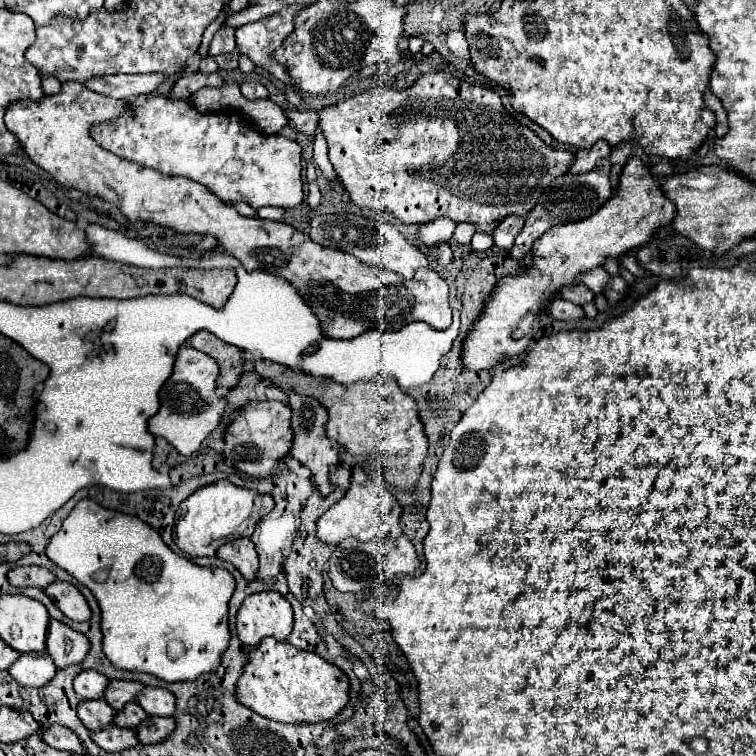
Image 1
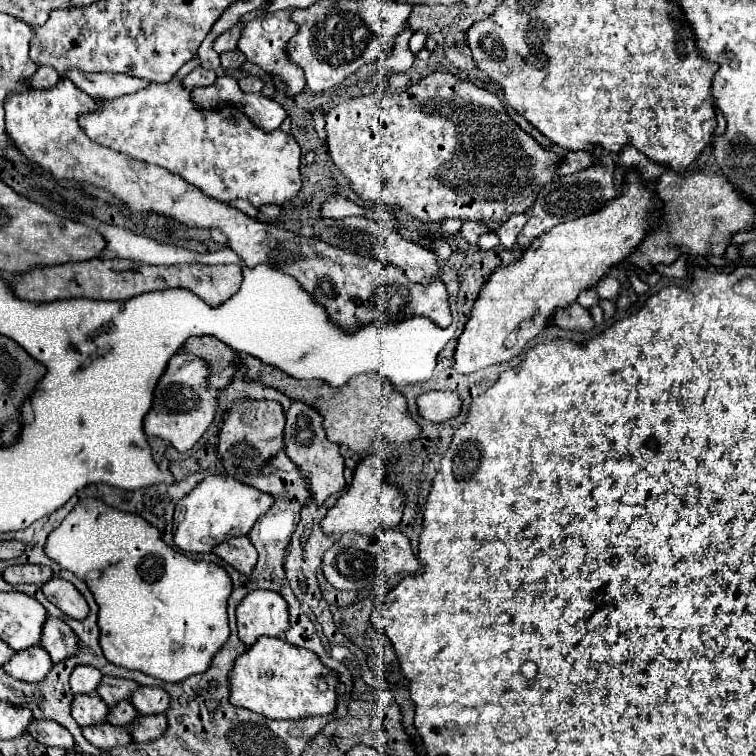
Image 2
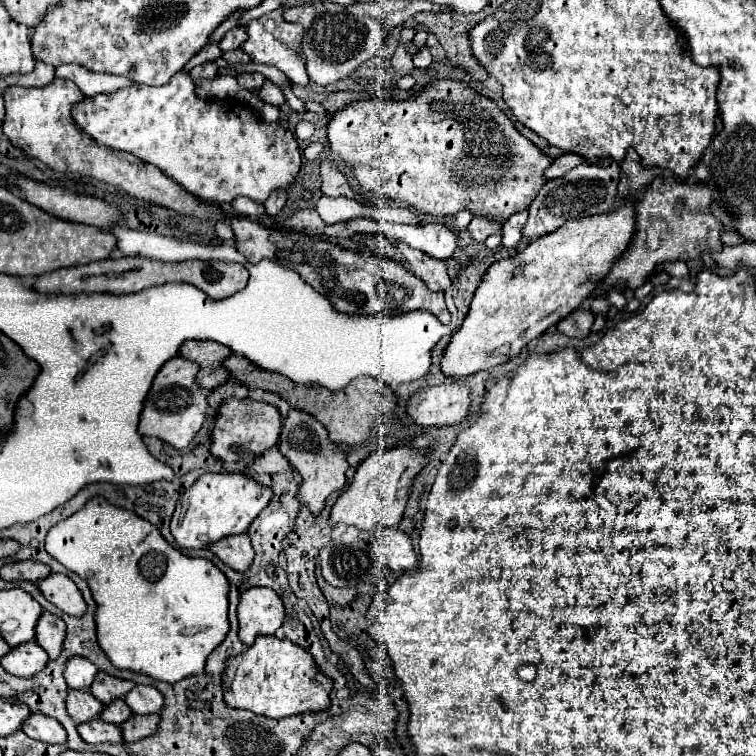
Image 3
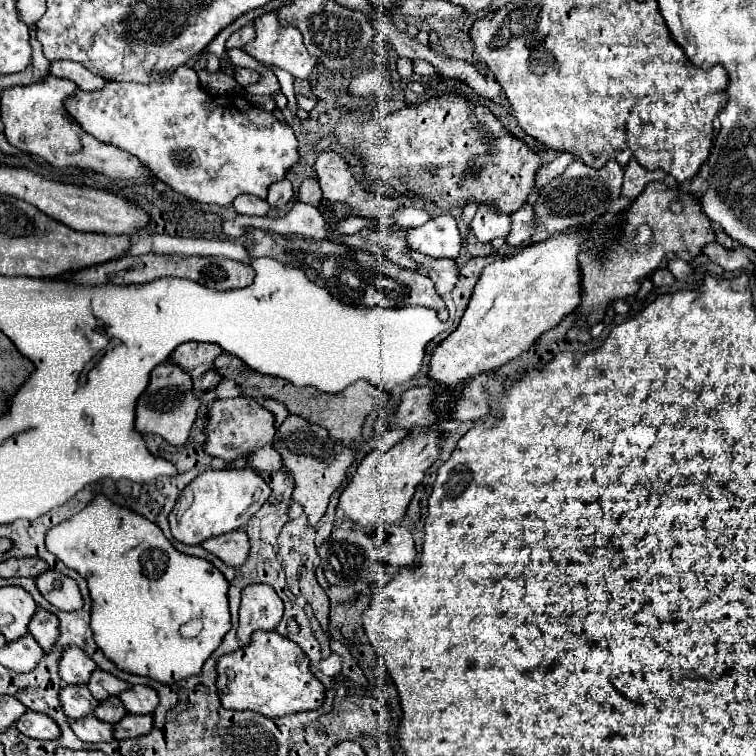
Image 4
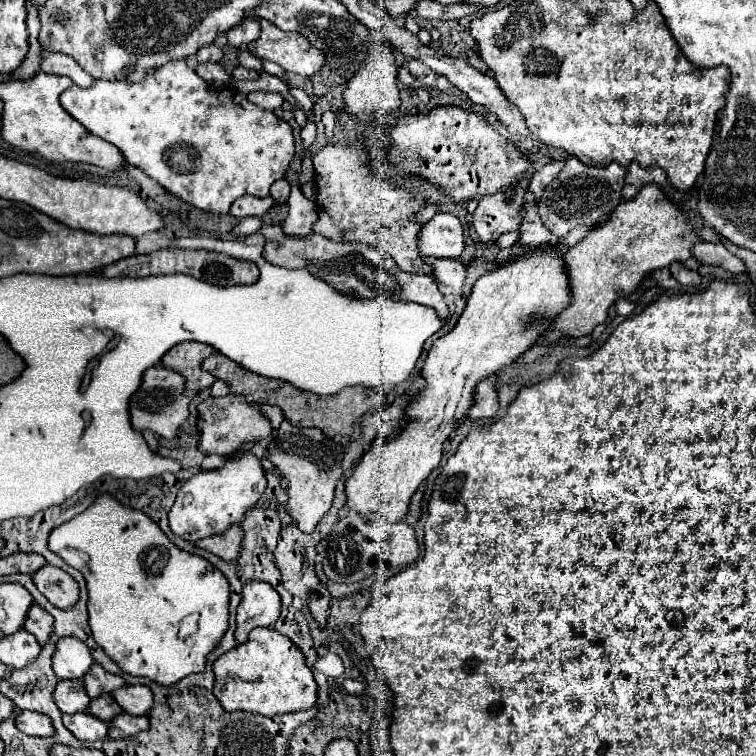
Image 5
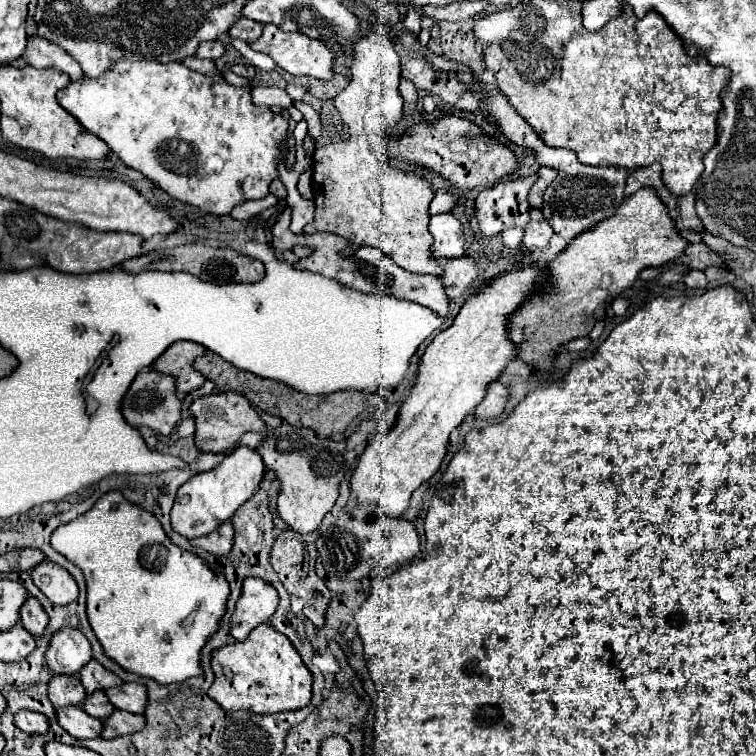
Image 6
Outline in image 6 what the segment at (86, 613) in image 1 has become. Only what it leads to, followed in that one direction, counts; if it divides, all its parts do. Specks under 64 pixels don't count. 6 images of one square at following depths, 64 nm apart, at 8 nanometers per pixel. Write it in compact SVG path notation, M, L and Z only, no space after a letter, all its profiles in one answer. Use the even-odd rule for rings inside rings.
M44 560L38 566L34 566L30 576L52 604L64 606L78 596L78 586L70 572L50 560Z

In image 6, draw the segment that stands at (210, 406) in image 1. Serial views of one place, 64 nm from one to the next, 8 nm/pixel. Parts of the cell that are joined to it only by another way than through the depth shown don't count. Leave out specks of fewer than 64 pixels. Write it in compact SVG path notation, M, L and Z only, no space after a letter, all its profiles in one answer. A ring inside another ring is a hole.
M142 370L126 390L120 410L124 420L138 428L138 426L148 426L158 434L168 436L172 428L180 422L180 412L182 412L182 402L174 396L174 378L166 378L166 374L154 374L154 370Z

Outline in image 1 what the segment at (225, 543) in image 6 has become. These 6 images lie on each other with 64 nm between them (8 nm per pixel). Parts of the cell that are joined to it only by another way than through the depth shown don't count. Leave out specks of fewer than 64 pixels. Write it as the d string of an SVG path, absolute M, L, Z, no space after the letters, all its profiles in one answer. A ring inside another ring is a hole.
M236 538L226 542L218 548L216 556L224 562L232 562L246 580L254 580L254 574L258 572L258 554L250 538Z

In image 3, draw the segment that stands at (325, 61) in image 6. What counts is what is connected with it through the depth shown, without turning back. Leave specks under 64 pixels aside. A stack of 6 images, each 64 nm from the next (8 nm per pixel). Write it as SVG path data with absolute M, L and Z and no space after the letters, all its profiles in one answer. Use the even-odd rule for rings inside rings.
M282 8L264 14L258 20L252 20L248 24L248 40L242 44L242 50L246 50L246 54L254 60L254 62L262 62L268 66L276 66L278 70L282 70L292 84L298 86L306 86L308 84L308 74L306 74L306 60L300 56L302 50L302 26L290 24L282 18Z

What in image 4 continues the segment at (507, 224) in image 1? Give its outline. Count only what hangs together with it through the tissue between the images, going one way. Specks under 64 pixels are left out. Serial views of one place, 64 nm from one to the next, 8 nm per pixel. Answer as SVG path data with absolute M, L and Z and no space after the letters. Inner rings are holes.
M524 202L514 214L512 214L512 230L508 234L510 246L522 246L528 244L534 236L534 208Z

